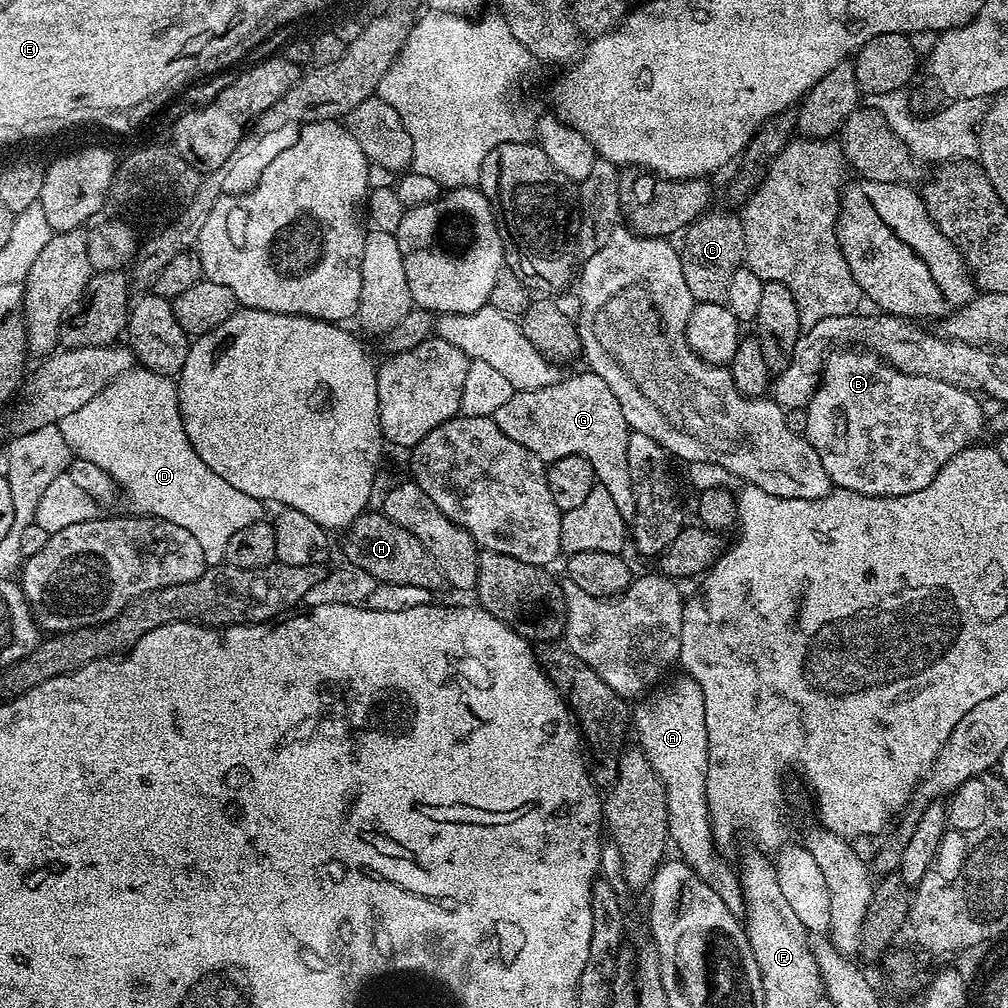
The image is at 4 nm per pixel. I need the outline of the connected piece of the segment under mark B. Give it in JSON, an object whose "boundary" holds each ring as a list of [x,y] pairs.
{"boundary":[[[848,346],[843,350],[833,352],[824,361],[820,385],[816,388],[815,394],[809,398],[802,412],[804,415],[802,432],[807,436],[810,446],[814,446],[814,450],[818,450],[818,458],[822,458],[822,466],[826,466],[826,474],[831,478],[836,488],[845,488],[867,496],[905,496],[906,494],[914,494],[914,490],[926,490],[926,486],[930,486],[930,482],[934,482],[938,470],[942,470],[942,466],[946,466],[946,462],[950,462],[950,458],[954,458],[954,454],[958,454],[964,448],[973,447],[977,443],[976,435],[986,428],[986,412],[984,416],[984,408],[980,405],[979,399],[981,400],[979,395],[969,392],[966,388],[959,388],[929,376],[911,376],[890,366],[886,360],[881,360],[875,352],[857,350],[855,347]]]}

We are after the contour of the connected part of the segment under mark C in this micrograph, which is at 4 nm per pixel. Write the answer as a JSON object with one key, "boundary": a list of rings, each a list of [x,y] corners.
{"boundary":[[[709,210],[689,224],[684,236],[684,248],[679,249],[682,262],[682,278],[690,290],[693,301],[701,304],[722,304],[727,301],[730,290],[730,278],[734,270],[745,263],[744,225],[741,217],[732,212]]]}

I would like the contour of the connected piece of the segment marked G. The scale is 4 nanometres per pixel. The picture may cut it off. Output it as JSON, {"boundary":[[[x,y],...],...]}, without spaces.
{"boundary":[[[581,370],[577,376],[565,375],[554,386],[538,390],[513,391],[506,406],[498,406],[492,420],[518,446],[526,446],[538,458],[551,462],[563,456],[581,456],[594,466],[599,487],[613,497],[624,521],[634,514],[634,482],[630,482],[630,462],[626,462],[629,426],[614,398],[614,390],[598,374]]]}

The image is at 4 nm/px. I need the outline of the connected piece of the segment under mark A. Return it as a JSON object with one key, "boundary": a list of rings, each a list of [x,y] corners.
{"boundary":[[[687,674],[680,675],[680,678],[674,678],[668,682],[663,681],[660,685],[657,685],[654,689],[651,689],[646,695],[643,695],[638,701],[638,705],[633,707],[632,710],[632,728],[634,731],[634,736],[637,736],[638,746],[644,757],[650,762],[651,766],[660,776],[660,781],[664,784],[664,789],[667,794],[667,822],[668,822],[668,835],[669,841],[675,846],[677,846],[680,853],[679,857],[681,860],[693,870],[700,878],[704,879],[712,889],[719,895],[722,902],[727,902],[728,900],[744,900],[744,890],[741,884],[741,879],[738,877],[737,871],[730,868],[729,864],[718,854],[716,848],[718,849],[718,844],[715,839],[715,833],[712,830],[712,820],[709,818],[709,804],[708,798],[706,796],[706,780],[709,774],[709,738],[706,733],[706,710],[705,710],[705,699],[702,697],[701,687],[698,686],[695,679]]]}

